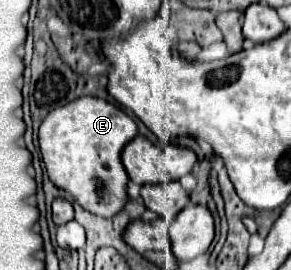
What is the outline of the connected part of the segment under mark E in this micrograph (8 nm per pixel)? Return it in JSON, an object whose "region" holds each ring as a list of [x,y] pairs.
{"region":[[[80,97],[46,115],[38,131],[38,145],[52,185],[70,193],[88,213],[110,219],[128,201],[126,187],[130,179],[120,161],[120,153],[136,135],[135,119],[120,106],[98,97]]]}

